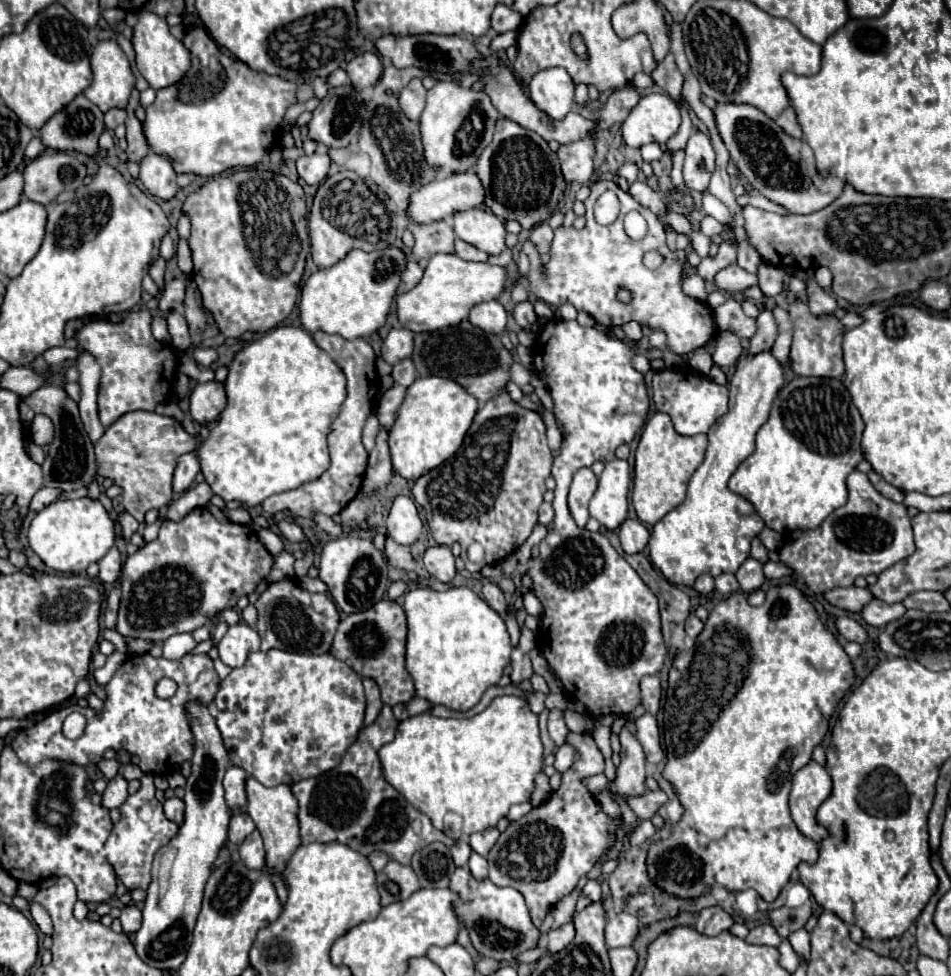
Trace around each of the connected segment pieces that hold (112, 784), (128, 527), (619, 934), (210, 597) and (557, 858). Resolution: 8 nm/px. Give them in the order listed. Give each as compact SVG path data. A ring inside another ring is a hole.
M117 773L109 783L107 783L107 789L103 791L103 807L107 809L115 809L119 805L125 803L127 799L127 781L121 773Z
M121 513L121 515L119 515L119 525L121 525L121 531L123 531L125 539L129 539L129 537L137 531L137 527L139 527L137 519L131 517L129 513Z
M619 913L607 921L605 943L607 947L627 947L639 933L639 919L629 913Z
M197 507L181 521L165 521L159 529L159 537L137 553L129 555L121 575L121 607L117 631L125 637L137 637L145 641L165 641L177 633L193 633L207 625L219 611L235 607L239 597L251 595L259 581L263 581L273 565L273 555L259 543L251 525L233 521L219 521L207 507Z
M569 733L567 743L573 743L581 757L563 775L563 783L551 797L529 811L519 821L509 823L507 831L501 833L499 841L487 855L489 881L497 887L513 887L523 893L531 919L541 927L551 907L565 895L569 895L579 879L591 871L607 849L607 827L613 827L611 819L601 811L593 795L585 789L583 779L603 773L603 755L597 749L593 737Z

